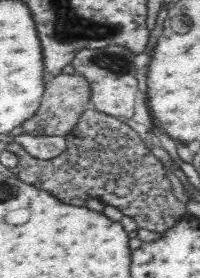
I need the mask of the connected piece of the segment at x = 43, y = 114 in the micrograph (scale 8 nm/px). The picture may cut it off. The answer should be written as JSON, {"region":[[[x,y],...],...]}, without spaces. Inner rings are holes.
{"region":[[[66,74],[48,81],[36,115],[22,125],[22,132],[34,135],[66,136],[80,121],[84,111],[92,109],[92,86],[84,74]]]}

